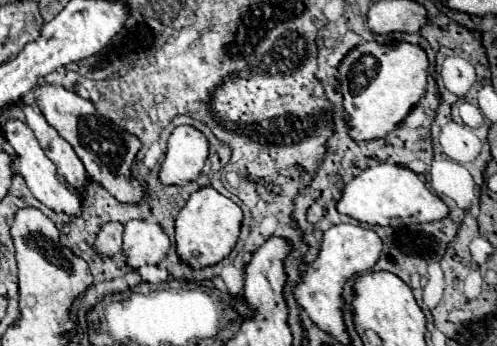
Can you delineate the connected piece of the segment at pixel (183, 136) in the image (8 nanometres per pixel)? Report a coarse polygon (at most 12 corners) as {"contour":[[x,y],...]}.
{"contour":[[176,126],[160,180],[188,184],[202,172],[208,138]]}

